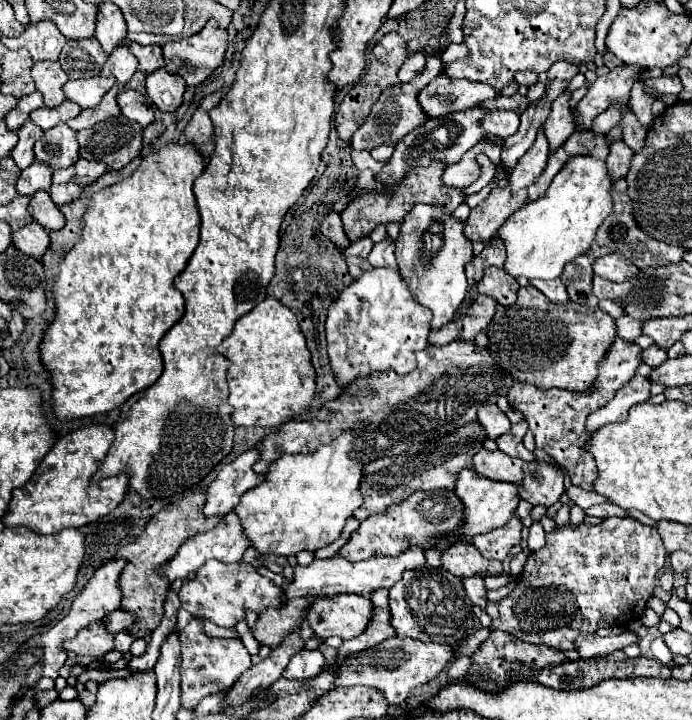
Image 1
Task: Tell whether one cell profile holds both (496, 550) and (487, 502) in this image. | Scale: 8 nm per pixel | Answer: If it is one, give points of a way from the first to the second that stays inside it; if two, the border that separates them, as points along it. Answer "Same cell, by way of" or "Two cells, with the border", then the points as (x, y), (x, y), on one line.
Two cells, with the border (472, 543), (473, 538), (475, 536), (487, 534), (487, 532), (491, 532), (491, 530), (495, 530), (495, 528), (503, 527), (512, 517)

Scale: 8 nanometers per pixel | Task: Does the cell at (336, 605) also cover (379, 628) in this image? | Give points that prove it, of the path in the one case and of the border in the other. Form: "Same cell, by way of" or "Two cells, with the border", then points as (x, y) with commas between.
Two cells, with the border (343, 640), (360, 636), (371, 623), (373, 605), (369, 597)

